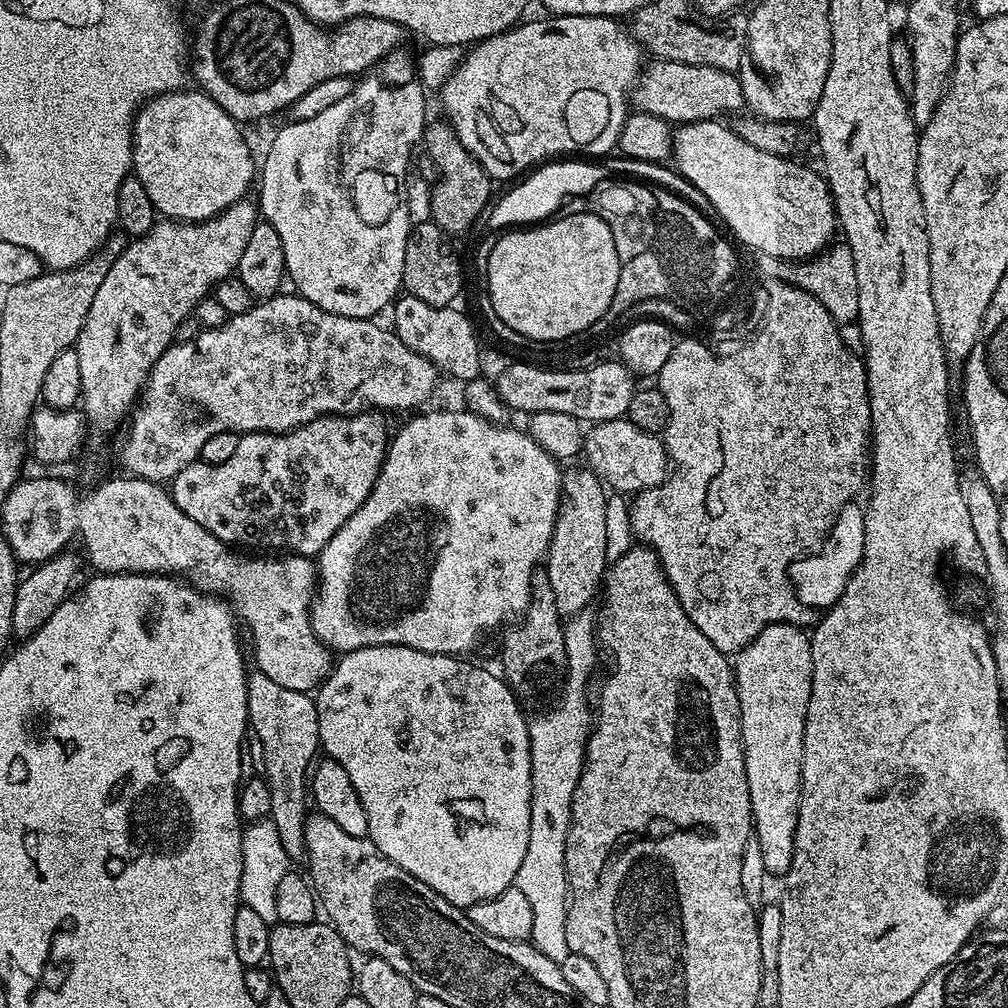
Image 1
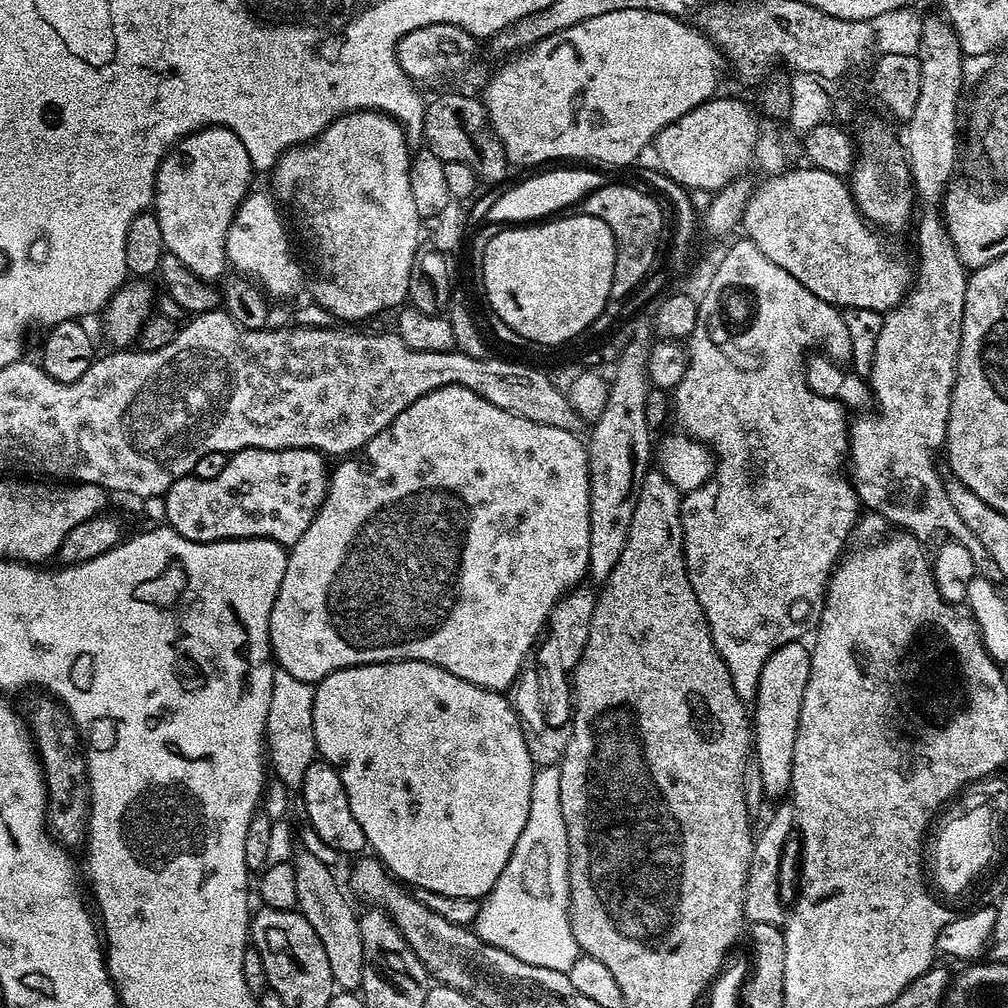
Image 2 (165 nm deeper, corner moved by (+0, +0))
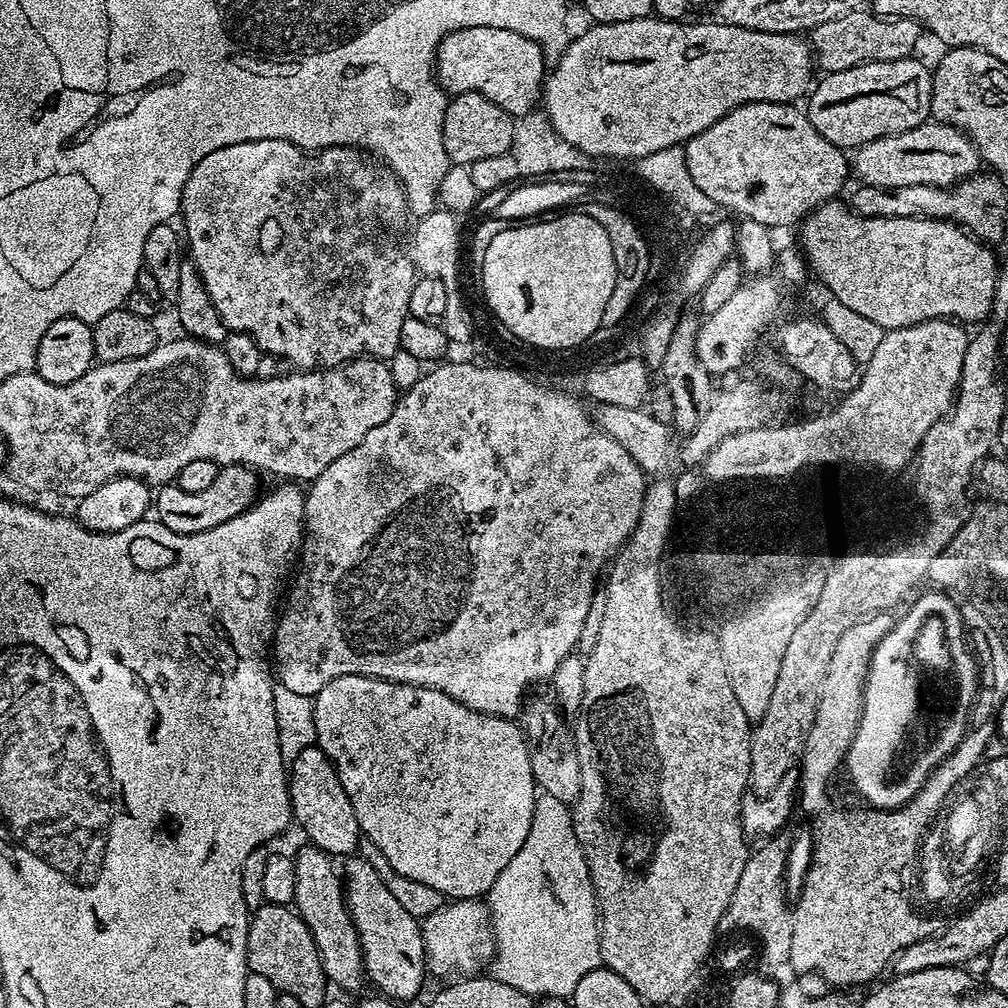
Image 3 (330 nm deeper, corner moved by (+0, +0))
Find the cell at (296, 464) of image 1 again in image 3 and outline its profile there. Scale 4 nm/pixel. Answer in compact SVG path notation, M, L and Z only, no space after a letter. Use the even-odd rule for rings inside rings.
M225 464L219 469L214 483L207 490L198 490L198 494L190 494L174 482L163 485L155 493L154 512L157 512L159 523L178 534L205 532L214 526L222 526L222 522L230 522L230 518L238 518L238 514L252 507L261 491L259 479L261 477L254 468L244 464Z

